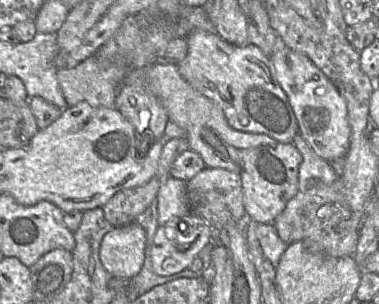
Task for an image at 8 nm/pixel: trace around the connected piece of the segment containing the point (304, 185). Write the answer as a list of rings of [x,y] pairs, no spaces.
[[[299,133],[293,138],[292,144],[302,156],[297,193],[326,188],[339,178],[330,162],[318,156]]]

